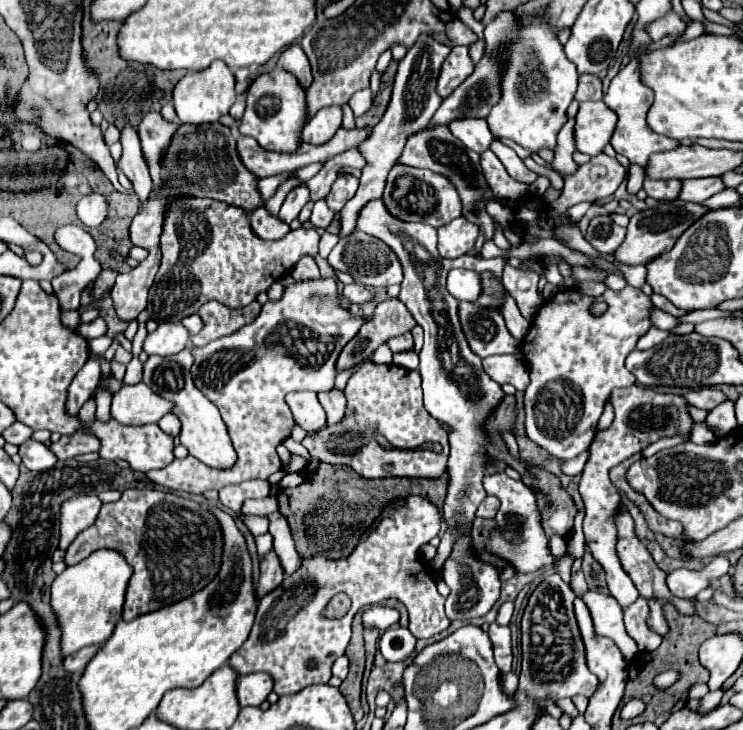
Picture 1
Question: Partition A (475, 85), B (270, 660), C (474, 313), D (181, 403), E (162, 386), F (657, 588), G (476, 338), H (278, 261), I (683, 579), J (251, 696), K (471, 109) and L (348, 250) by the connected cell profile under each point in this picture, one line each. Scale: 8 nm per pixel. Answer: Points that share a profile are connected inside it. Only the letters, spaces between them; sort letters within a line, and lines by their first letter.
A K
B
C G
D E
F
H
I
J
L

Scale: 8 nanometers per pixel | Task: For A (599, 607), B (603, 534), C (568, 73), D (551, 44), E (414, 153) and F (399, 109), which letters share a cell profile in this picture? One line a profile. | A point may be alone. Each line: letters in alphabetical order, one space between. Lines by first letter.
A
B
C D
E
F

